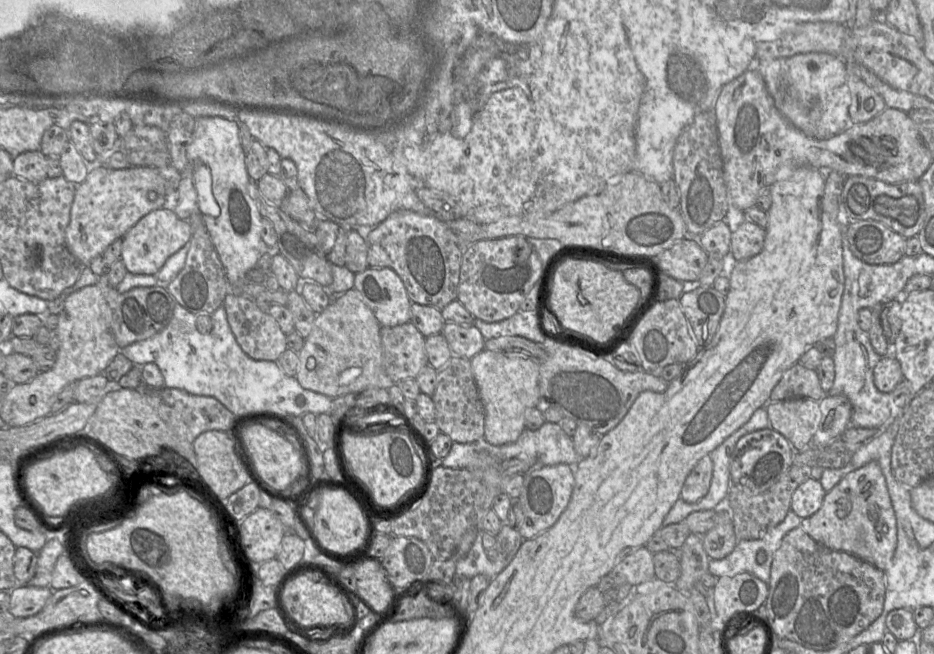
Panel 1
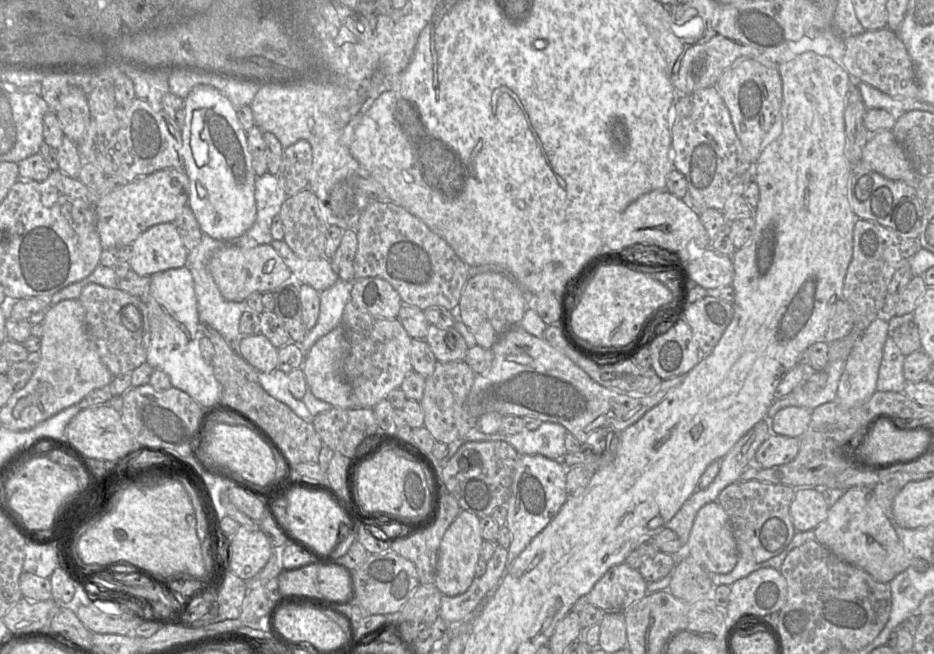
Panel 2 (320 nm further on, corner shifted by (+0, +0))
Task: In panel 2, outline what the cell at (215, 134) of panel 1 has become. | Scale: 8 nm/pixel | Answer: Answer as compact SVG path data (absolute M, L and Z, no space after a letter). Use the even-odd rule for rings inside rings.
M204 85L195 87L185 98L185 122L181 129L181 138L182 169L190 182L188 206L204 234L221 241L235 241L251 228L257 214L257 175L252 165L247 133L238 119L236 108L215 88ZM197 183L201 183L206 190L205 197L198 196Z

